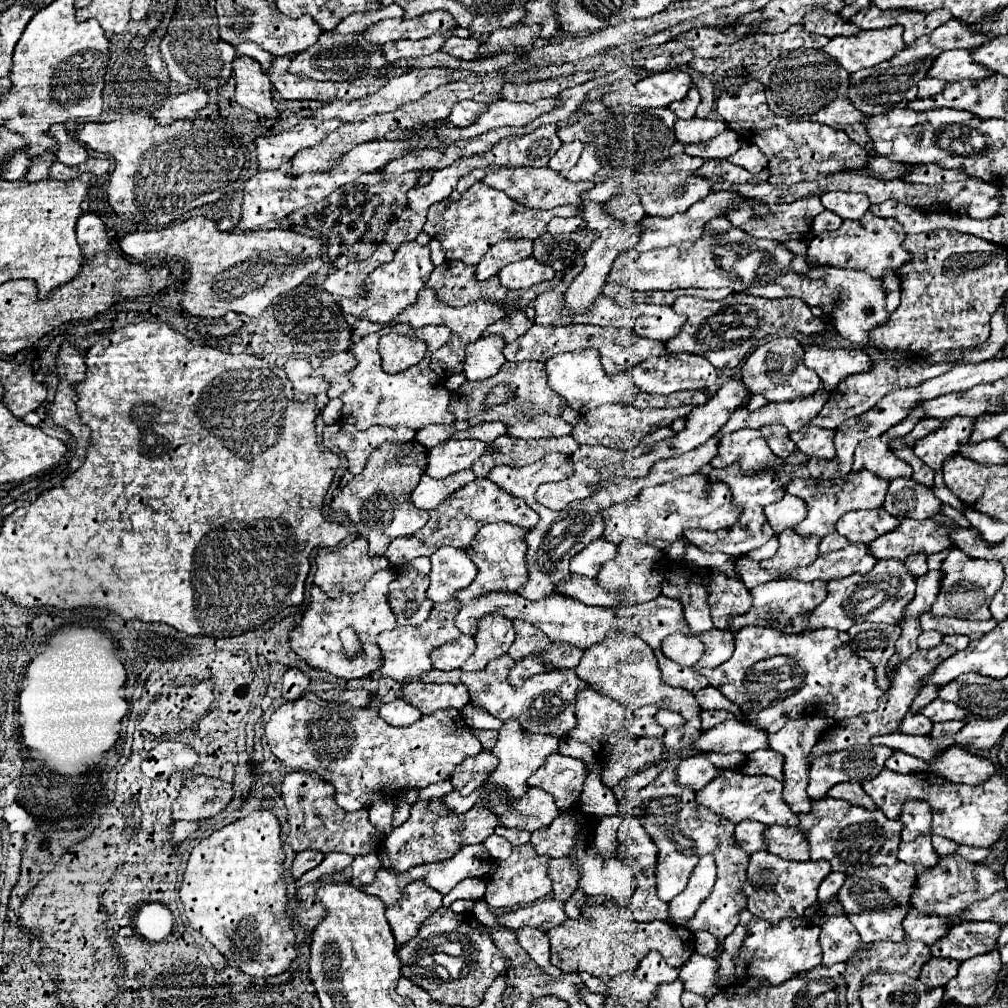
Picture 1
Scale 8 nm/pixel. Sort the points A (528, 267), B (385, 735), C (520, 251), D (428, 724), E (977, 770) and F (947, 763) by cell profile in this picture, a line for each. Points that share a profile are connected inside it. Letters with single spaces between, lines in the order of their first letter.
A
B D
C
E F

